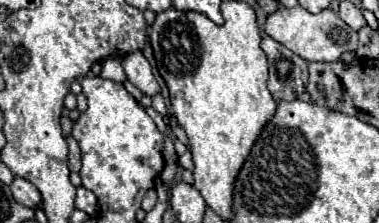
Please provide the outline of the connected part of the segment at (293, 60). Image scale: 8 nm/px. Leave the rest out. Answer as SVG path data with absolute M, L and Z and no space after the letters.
M264 36L262 38L262 50L268 58L270 78L268 78L268 90L276 102L280 100L296 100L302 92L302 82L306 86L308 82L308 64L300 56L296 56L292 50L282 46L280 42Z

